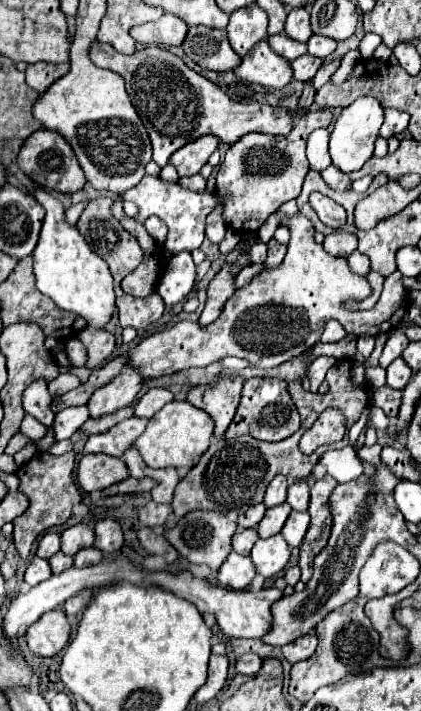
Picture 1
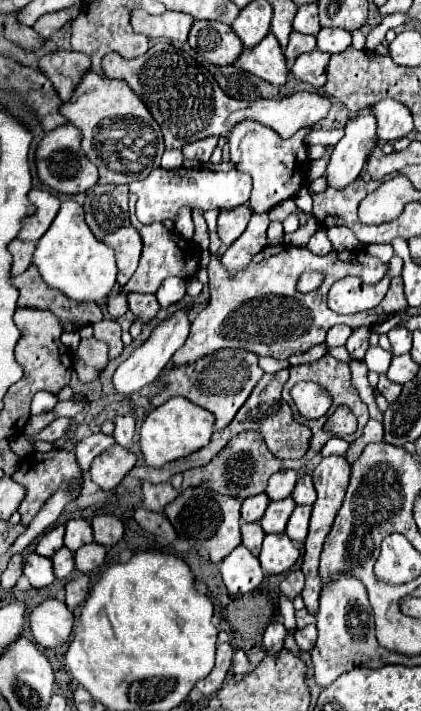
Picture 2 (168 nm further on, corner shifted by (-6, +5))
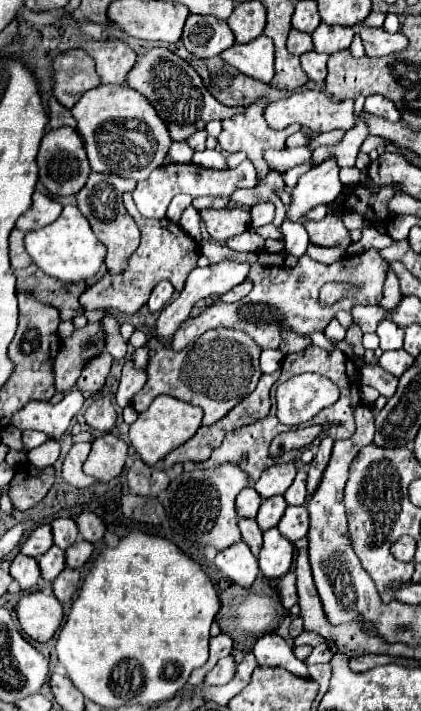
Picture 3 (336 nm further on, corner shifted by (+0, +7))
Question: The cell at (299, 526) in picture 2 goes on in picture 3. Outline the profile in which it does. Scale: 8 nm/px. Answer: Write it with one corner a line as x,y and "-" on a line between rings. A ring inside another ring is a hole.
288,506
282,520
278,522
278,530
292,542
298,542
308,532
308,512
306,506

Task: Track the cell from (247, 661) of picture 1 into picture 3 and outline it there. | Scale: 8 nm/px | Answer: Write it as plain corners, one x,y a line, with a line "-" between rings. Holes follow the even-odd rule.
226,656
222,658
214,670
208,672
208,678
204,680
204,684
214,684
214,686
220,686
220,684
228,684
232,678
236,676
236,662
232,656

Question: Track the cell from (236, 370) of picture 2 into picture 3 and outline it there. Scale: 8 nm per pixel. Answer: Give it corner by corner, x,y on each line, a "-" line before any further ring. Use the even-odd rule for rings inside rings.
216,328
204,332
194,344
188,344
182,352
174,352
168,346
162,346
158,340
150,340
150,364
148,380
144,388
132,398
136,412
144,412
152,400
160,394
170,394
178,400
190,402
204,410
204,424
214,424
224,418
240,400
254,392
260,378
260,348
238,330

